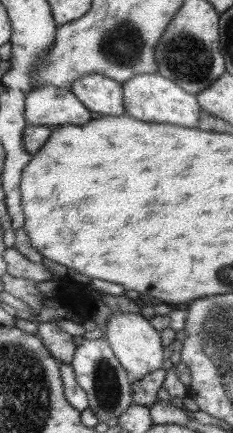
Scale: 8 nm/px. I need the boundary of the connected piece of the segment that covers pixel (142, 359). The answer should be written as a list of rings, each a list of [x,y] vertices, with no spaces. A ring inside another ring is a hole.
[[[117,312],[111,313],[105,324],[105,341],[115,355],[121,368],[128,374],[131,383],[137,382],[147,374],[161,368],[163,363],[163,345],[161,345],[160,334],[155,331],[149,321],[141,314]]]

